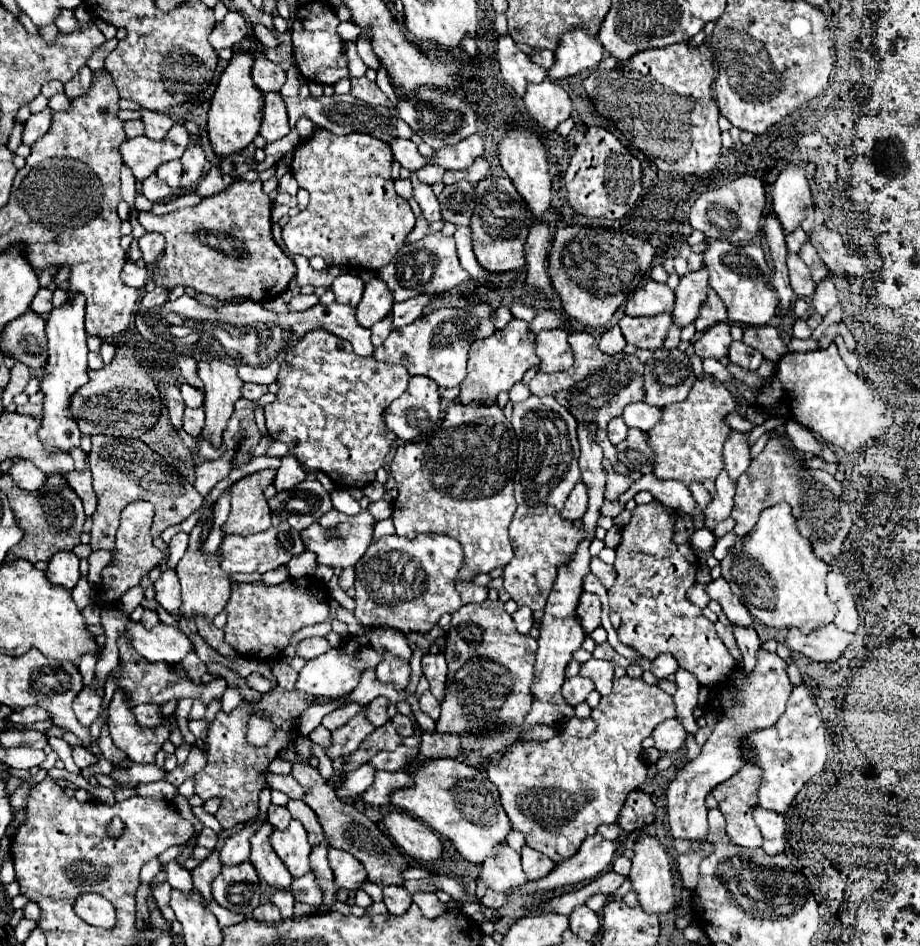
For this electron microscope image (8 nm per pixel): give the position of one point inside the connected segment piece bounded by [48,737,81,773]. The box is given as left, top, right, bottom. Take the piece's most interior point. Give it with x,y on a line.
63,750

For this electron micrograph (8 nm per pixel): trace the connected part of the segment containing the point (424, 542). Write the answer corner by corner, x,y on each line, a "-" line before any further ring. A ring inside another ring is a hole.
419,535
415,541
405,537
379,537
355,565
355,617
363,625
387,623
403,633
427,633
445,613
461,609
455,589
457,573
463,565
463,549
445,535

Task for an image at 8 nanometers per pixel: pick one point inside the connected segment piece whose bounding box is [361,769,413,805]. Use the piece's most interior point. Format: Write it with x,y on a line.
385,783

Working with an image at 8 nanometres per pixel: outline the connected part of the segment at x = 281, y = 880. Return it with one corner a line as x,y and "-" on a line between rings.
269,823
261,825
253,833
253,837
251,837
251,863
257,869
257,875
261,879
265,879
271,887
289,889
293,877
289,875
287,867
275,855
273,847
269,843
269,833
273,833
273,827

